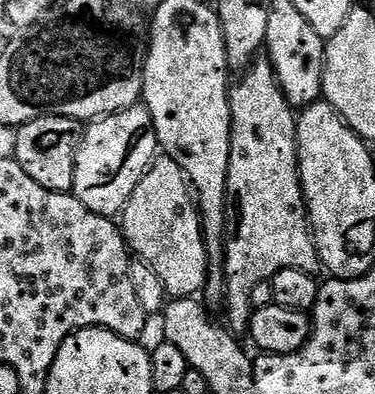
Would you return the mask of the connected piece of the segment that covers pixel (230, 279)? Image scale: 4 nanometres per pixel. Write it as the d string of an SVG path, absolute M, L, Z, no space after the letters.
M255 60L239 77L230 91L224 310L233 332L242 335L248 329L250 296L257 285L267 284L282 269L317 274L320 262L298 177L296 110L282 93L269 60Z

